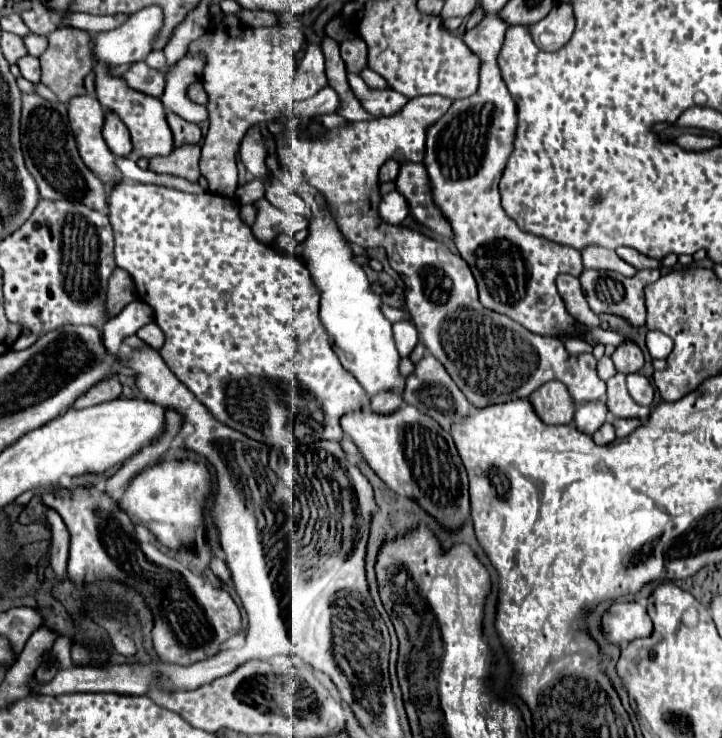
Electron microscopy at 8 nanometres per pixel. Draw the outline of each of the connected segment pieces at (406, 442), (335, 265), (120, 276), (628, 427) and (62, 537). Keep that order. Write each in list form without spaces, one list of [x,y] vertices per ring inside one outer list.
[[[402,405],[394,413],[374,413],[370,407],[352,411],[340,419],[342,431],[356,443],[368,465],[398,495],[422,505],[444,527],[458,529],[470,513],[468,479],[460,455],[448,431],[432,417],[412,405]]]
[[[322,195],[322,201],[318,203],[318,207],[310,211],[308,237],[302,243],[298,243],[294,251],[296,251],[298,259],[308,267],[312,281],[320,291],[320,321],[322,321],[322,325],[328,333],[330,345],[332,345],[334,353],[338,355],[340,363],[344,365],[344,369],[348,369],[358,379],[358,383],[364,387],[364,391],[368,395],[374,395],[384,389],[394,389],[394,391],[404,389],[404,379],[398,379],[400,355],[396,351],[392,323],[382,313],[382,297],[378,293],[374,293],[366,271],[362,269],[362,265],[358,265],[354,261],[354,251],[352,251],[348,239],[344,237],[344,233],[340,231],[336,211],[332,209],[332,205],[326,201],[324,195]]]
[[[116,269],[116,275],[112,275],[110,291],[108,291],[108,313],[110,317],[118,315],[122,307],[132,303],[136,299],[134,281],[124,269]]]
[[[614,419],[612,425],[616,427],[616,437],[626,437],[636,427],[640,427],[640,419]]]
[[[52,509],[48,511],[48,521],[52,525],[52,537],[54,537],[50,567],[58,579],[64,579],[66,577],[66,561],[68,561],[68,531],[66,531],[62,517]]]

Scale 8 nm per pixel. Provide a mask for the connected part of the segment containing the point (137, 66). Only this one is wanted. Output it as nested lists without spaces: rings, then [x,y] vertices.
[[[144,61],[134,63],[134,65],[124,73],[124,79],[130,83],[132,89],[142,91],[142,93],[152,95],[152,97],[160,97],[160,95],[164,93],[164,87],[166,87],[166,77],[164,77],[164,73],[158,71],[158,69],[148,67]]]

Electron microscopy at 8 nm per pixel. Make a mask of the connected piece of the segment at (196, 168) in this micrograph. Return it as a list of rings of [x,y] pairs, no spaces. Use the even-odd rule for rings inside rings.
[[[184,143],[172,151],[168,157],[150,159],[150,171],[156,173],[172,173],[184,177],[188,181],[200,179],[200,145],[198,143]]]

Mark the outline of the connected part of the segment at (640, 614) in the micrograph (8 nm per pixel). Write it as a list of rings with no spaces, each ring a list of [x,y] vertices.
[[[616,601],[604,613],[602,629],[610,643],[624,649],[630,641],[648,637],[652,633],[652,621],[648,619],[646,607],[634,601]]]

